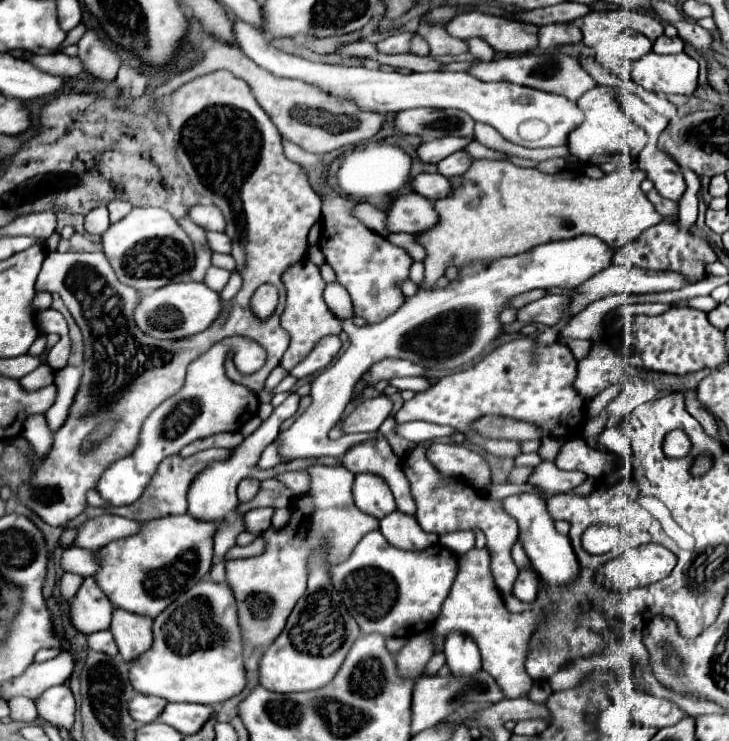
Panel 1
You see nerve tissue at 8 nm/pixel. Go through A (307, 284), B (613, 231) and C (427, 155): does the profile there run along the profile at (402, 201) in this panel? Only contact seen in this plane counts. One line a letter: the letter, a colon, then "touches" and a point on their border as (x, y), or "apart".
A: apart
B: touches (432, 225)
C: apart

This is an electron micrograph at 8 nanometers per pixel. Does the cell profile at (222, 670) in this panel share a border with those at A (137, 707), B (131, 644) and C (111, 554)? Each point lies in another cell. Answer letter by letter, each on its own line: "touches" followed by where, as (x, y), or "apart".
A: touches (153, 695)
B: touches (146, 649)
C: touches (178, 597)

